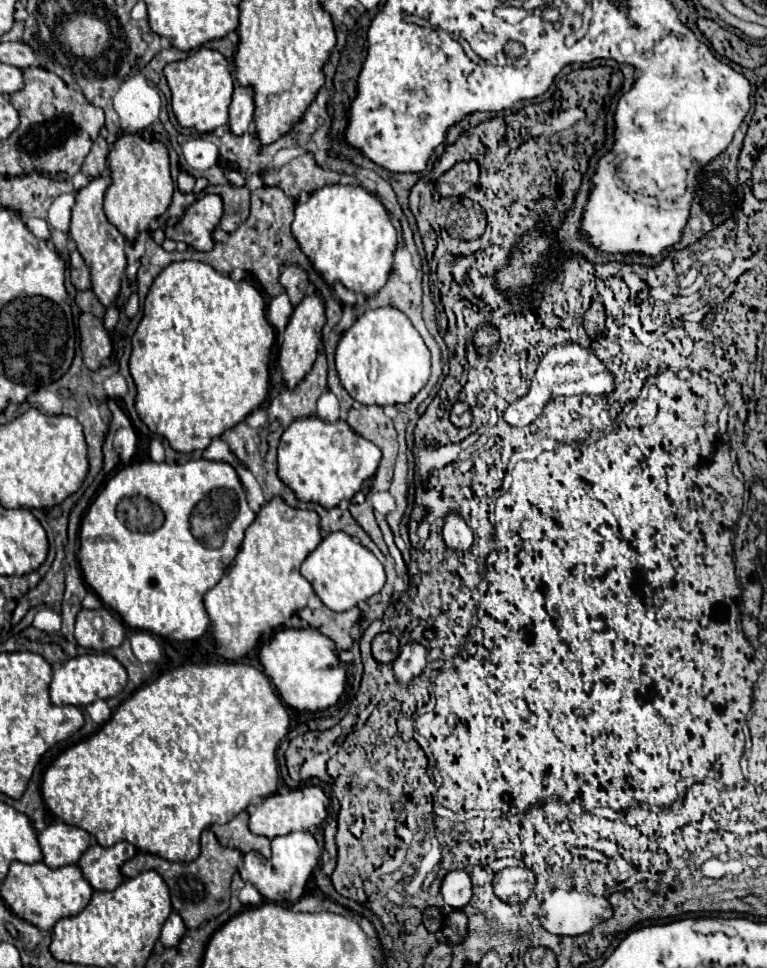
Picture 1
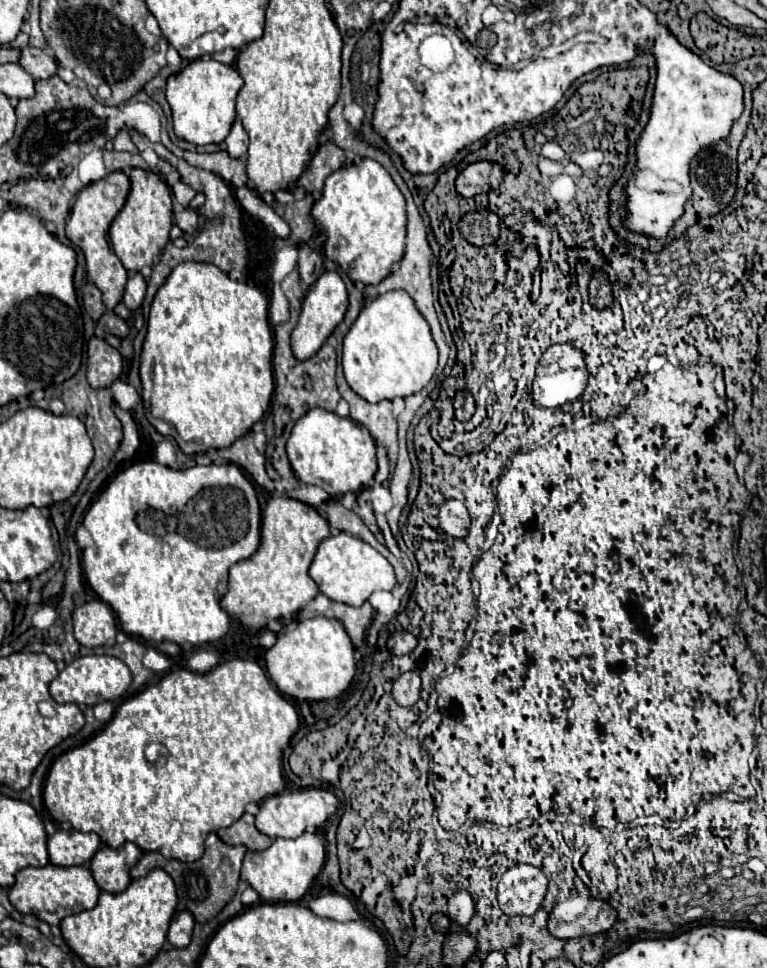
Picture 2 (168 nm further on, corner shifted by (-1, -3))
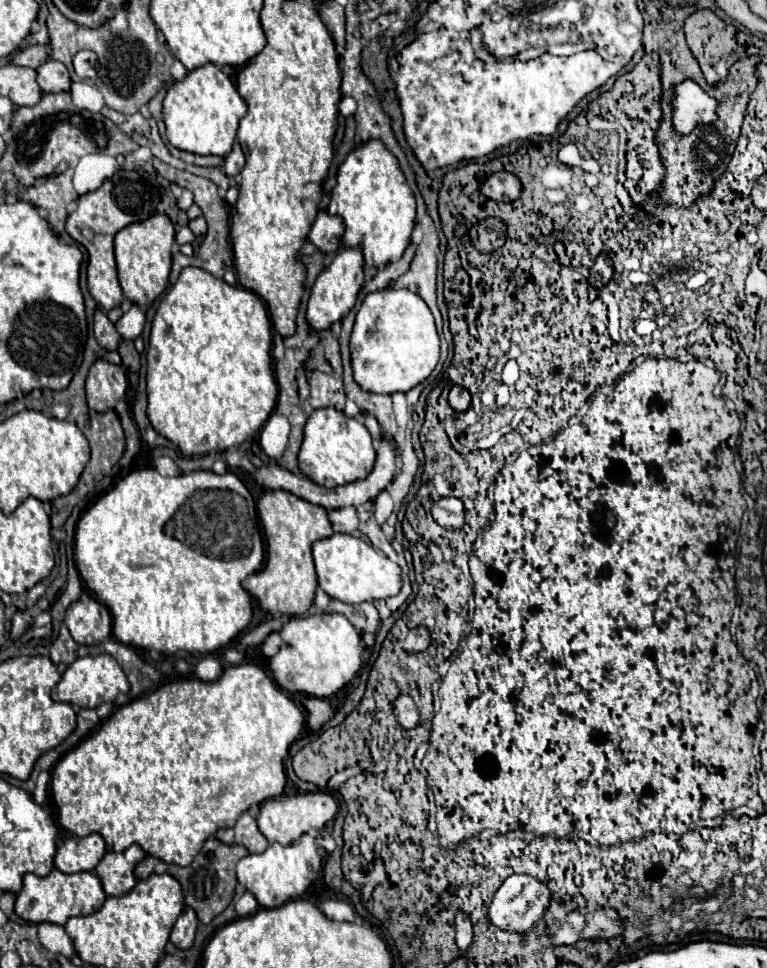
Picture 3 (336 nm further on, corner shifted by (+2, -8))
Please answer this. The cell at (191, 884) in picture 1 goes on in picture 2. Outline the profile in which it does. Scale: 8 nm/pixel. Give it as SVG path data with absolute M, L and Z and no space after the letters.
M210 833L206 839L206 851L204 851L202 859L198 859L194 863L182 863L176 859L164 859L160 853L150 851L150 853L142 855L142 859L132 867L130 875L132 875L132 879L138 879L156 867L168 871L168 875L176 883L180 901L186 905L188 911L192 911L192 915L198 923L206 923L212 917L216 917L224 909L224 905L234 897L238 881L240 881L242 859L244 859L246 851L248 849L244 845L226 845L224 841L220 841L220 837L216 833Z

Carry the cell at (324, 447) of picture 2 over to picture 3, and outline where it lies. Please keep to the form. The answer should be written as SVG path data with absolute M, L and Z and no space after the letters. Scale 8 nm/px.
M335 408L315 410L305 422L305 438L299 450L301 472L319 486L343 486L367 478L375 464L375 448L361 420L347 418Z

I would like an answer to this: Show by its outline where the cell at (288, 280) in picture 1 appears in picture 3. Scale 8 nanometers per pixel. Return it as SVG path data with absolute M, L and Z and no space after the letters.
M319 212L311 226L307 242L311 242L321 252L335 252L339 248L339 236L343 234L343 220L339 216L329 216Z

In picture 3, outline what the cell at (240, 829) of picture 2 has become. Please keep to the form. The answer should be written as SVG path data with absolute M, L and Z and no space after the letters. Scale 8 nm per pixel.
M243 812L237 820L237 824L231 828L233 830L233 842L245 846L249 852L253 854L261 854L267 850L269 842L267 838L259 832L257 822L253 816L249 816L247 812Z

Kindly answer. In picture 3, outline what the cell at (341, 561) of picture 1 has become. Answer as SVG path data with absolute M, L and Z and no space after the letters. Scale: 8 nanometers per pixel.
M333 534L329 538L317 540L313 544L313 558L319 588L323 588L331 598L345 604L361 604L367 600L389 598L401 590L399 566L391 562L381 550L371 548L351 534Z

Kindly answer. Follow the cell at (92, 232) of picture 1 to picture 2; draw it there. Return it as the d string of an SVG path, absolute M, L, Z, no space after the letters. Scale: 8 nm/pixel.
M124 171L108 173L104 179L84 187L76 195L70 219L66 223L66 237L84 251L88 279L102 291L102 299L104 299L104 305L108 309L114 309L120 303L120 299L124 295L126 281L128 281L128 271L124 269L122 261L116 257L114 249L110 247L110 243L106 239L110 223L114 221L114 217L124 207L124 203L128 199L128 193L130 193L130 179L128 179L128 175Z

